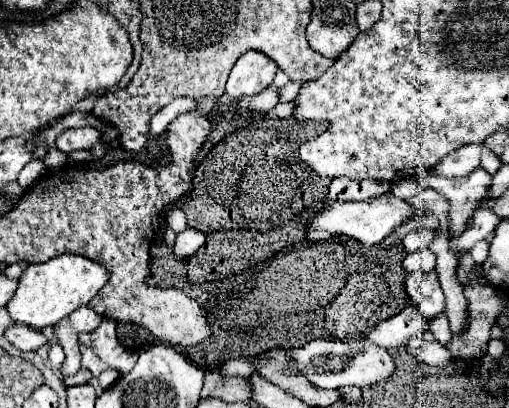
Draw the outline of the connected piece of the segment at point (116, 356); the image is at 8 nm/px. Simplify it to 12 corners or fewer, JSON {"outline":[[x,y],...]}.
{"outline":[[104,319],[80,343],[90,347],[108,367],[128,373],[138,353],[116,339],[116,323]]}

